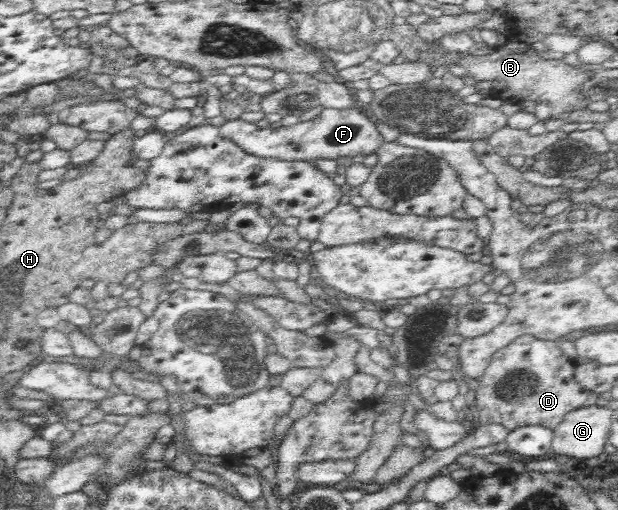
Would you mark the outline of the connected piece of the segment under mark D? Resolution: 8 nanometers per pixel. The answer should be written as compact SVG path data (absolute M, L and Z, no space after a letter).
M524 335L514 339L500 351L496 351L483 374L477 379L478 388L475 394L474 413L481 424L500 424L509 432L526 427L541 425L554 430L565 415L581 407L596 405L598 393L590 392L574 379L577 364L568 360L561 351L559 342L540 340L532 335Z

